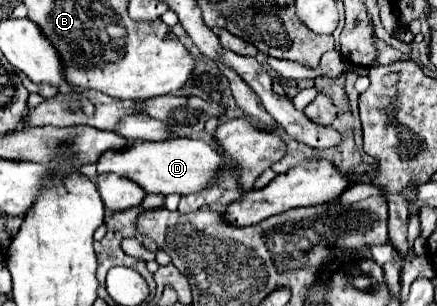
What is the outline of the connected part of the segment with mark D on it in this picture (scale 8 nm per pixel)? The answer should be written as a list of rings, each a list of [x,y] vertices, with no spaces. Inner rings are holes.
[[[177,138],[177,140],[165,140],[165,142],[137,142],[131,144],[129,148],[121,152],[107,152],[101,162],[97,164],[97,174],[101,172],[115,172],[119,176],[131,178],[139,186],[145,188],[145,192],[159,192],[159,194],[191,194],[191,192],[201,192],[209,184],[215,182],[223,168],[221,156],[203,140],[191,140],[191,138]]]

